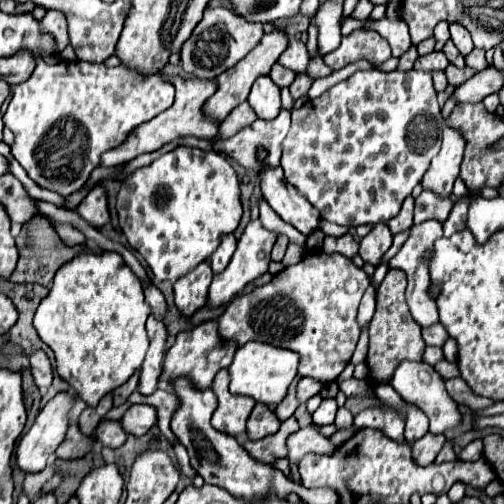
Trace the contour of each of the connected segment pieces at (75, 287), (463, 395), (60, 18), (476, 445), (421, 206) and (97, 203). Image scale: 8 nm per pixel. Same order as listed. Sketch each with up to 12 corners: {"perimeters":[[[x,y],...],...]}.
{"perimeters":[[[118,252],[56,272],[34,328],[96,406],[142,366],[142,282]],[[462,378],[446,380],[446,388],[458,404],[488,408],[494,400],[482,398],[462,382]],[[48,10],[42,32],[56,38],[58,52],[68,44],[66,16]],[[472,440],[460,460],[476,461],[482,456],[482,440]],[[432,190],[416,198],[414,224],[430,218],[444,222],[452,198]],[[96,184],[76,206],[94,228],[110,222],[108,194]]]}

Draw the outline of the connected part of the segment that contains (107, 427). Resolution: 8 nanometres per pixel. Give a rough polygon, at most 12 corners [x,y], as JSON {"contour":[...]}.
{"contour":[[102,420],[96,438],[110,448],[126,440],[126,432],[116,420]]}

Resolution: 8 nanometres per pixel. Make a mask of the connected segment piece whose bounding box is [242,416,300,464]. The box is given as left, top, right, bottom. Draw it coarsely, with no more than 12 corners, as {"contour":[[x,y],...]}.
{"contour":[[294,416],[278,432],[262,440],[244,440],[242,446],[260,462],[272,464],[286,456],[286,438],[296,432]]}

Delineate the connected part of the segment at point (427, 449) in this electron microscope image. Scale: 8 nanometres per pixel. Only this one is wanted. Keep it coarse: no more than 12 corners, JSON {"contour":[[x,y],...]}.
{"contour":[[426,434],[412,444],[420,466],[434,462],[446,444],[442,434]]}

